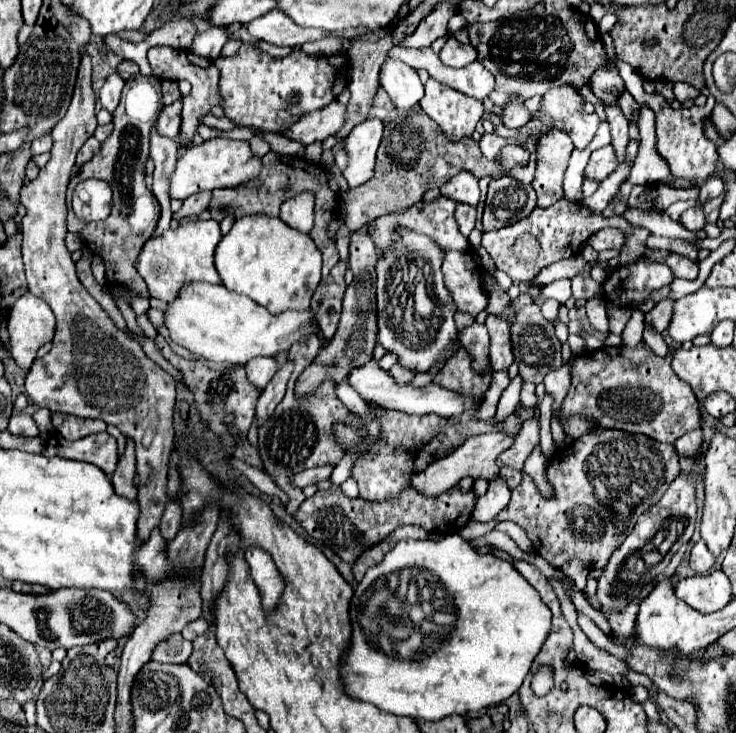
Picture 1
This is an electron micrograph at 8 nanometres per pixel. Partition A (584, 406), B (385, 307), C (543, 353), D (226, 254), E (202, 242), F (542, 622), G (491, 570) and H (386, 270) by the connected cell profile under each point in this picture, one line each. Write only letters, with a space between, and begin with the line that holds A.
A
B H
C
D
E
F G

